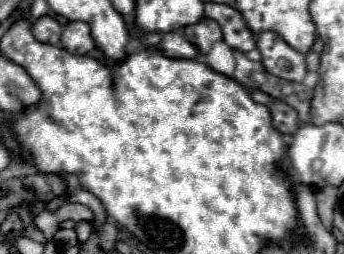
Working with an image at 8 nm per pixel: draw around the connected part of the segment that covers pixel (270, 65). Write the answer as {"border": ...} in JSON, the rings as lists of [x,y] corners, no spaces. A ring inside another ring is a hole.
{"border":[[[267,30],[257,34],[257,48],[263,54],[263,66],[269,74],[275,74],[283,80],[303,82],[307,74],[307,62],[301,52],[295,52],[279,34]]]}

